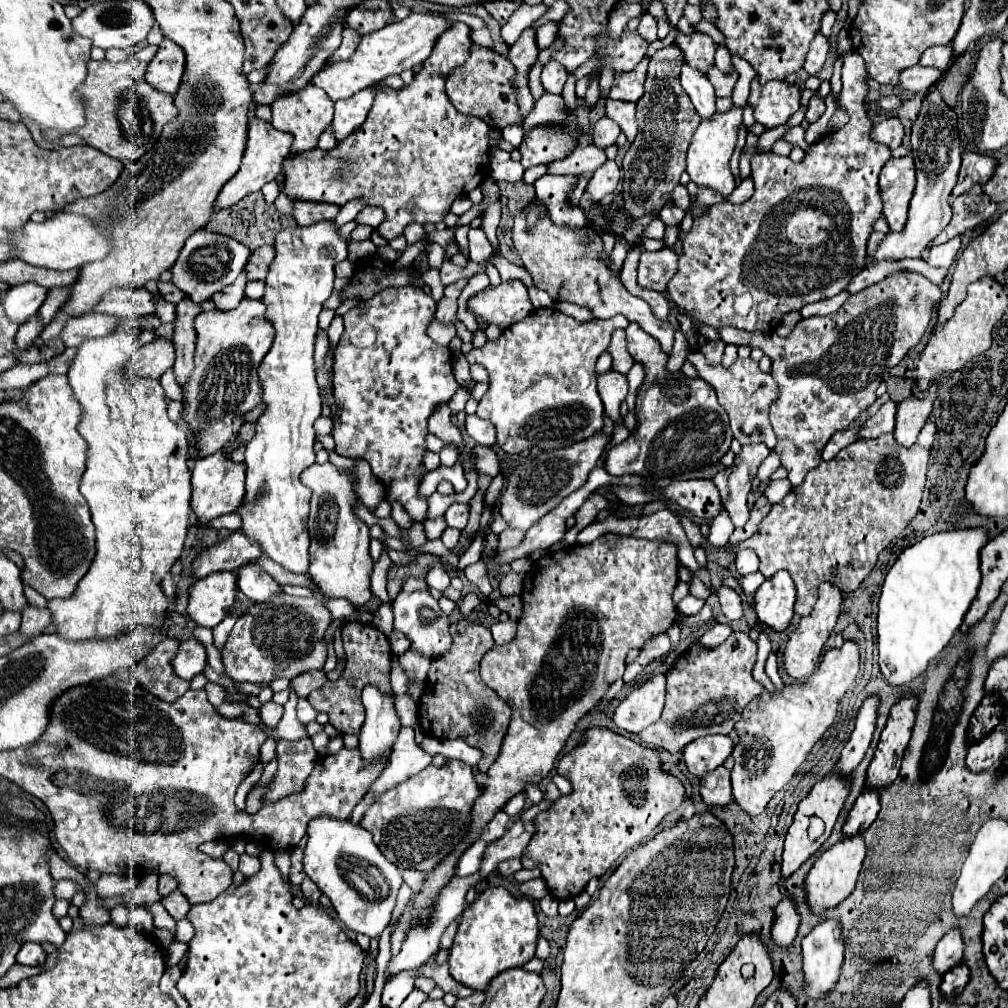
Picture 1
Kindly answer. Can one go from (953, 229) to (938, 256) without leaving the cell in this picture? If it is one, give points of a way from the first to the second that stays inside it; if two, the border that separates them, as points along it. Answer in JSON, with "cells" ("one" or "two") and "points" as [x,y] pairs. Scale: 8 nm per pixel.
{"cells":"two","points":[[928,248],[946,243],[947,241],[953,239],[953,237],[961,236]]}

